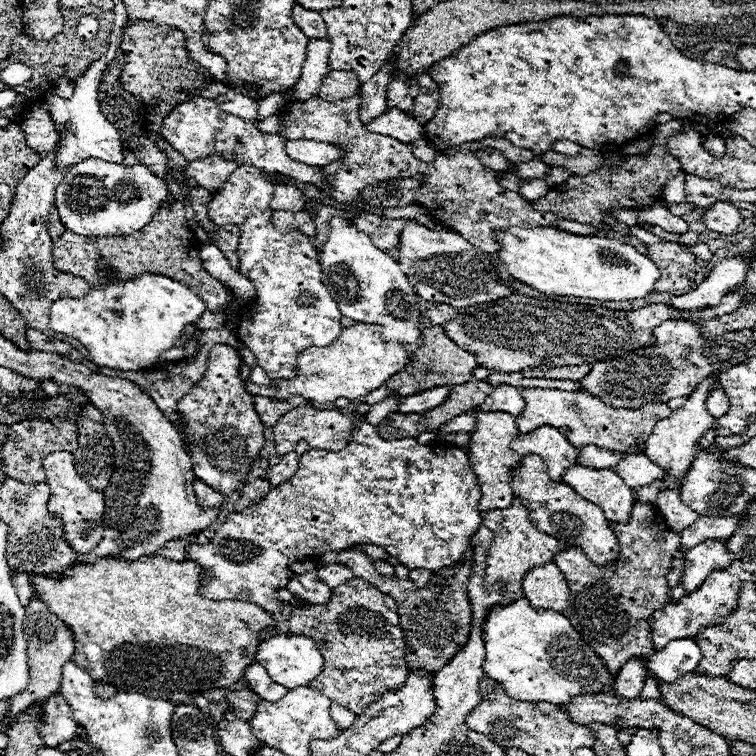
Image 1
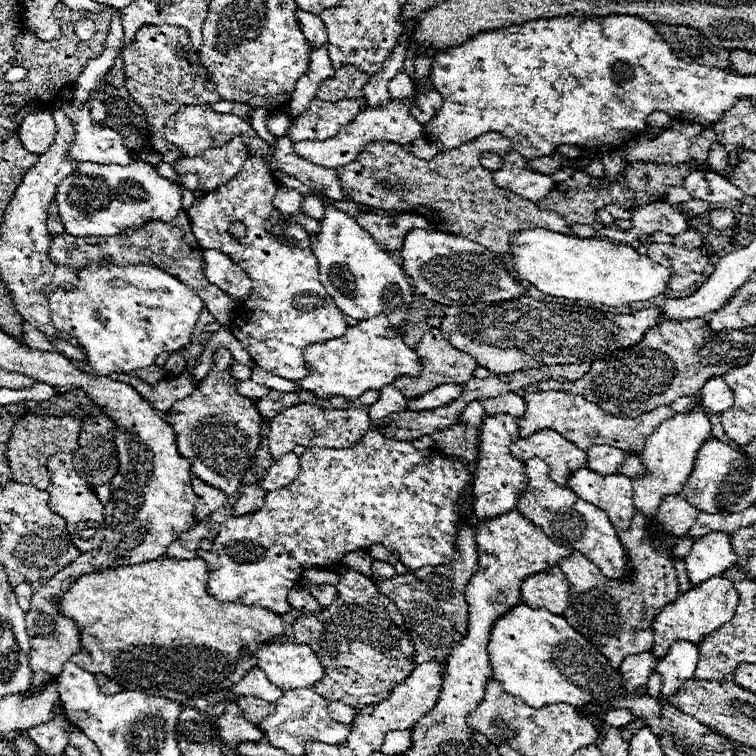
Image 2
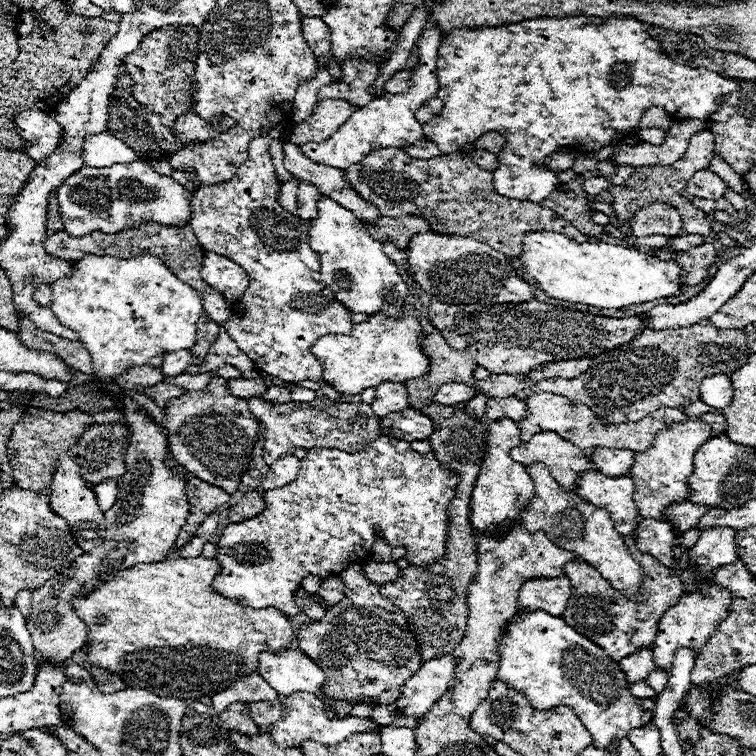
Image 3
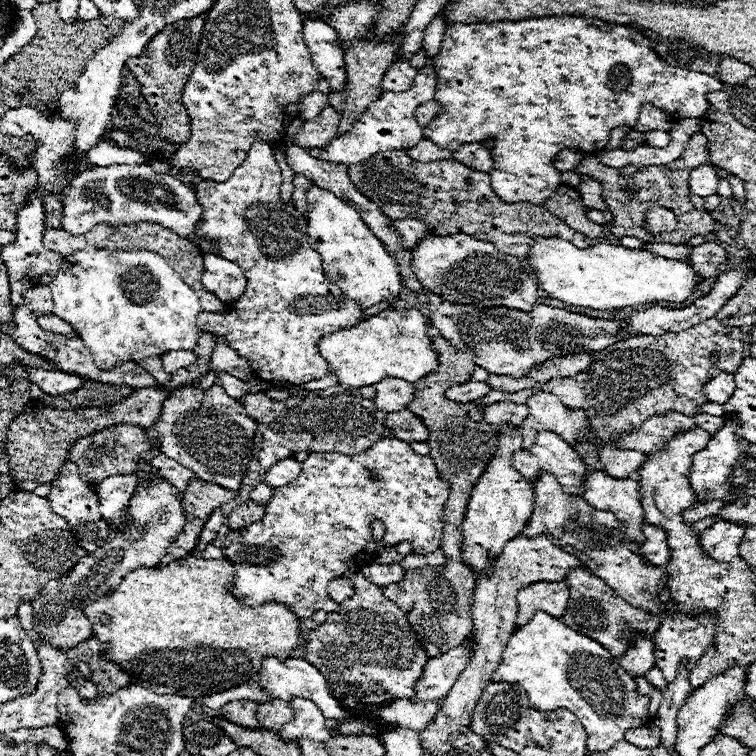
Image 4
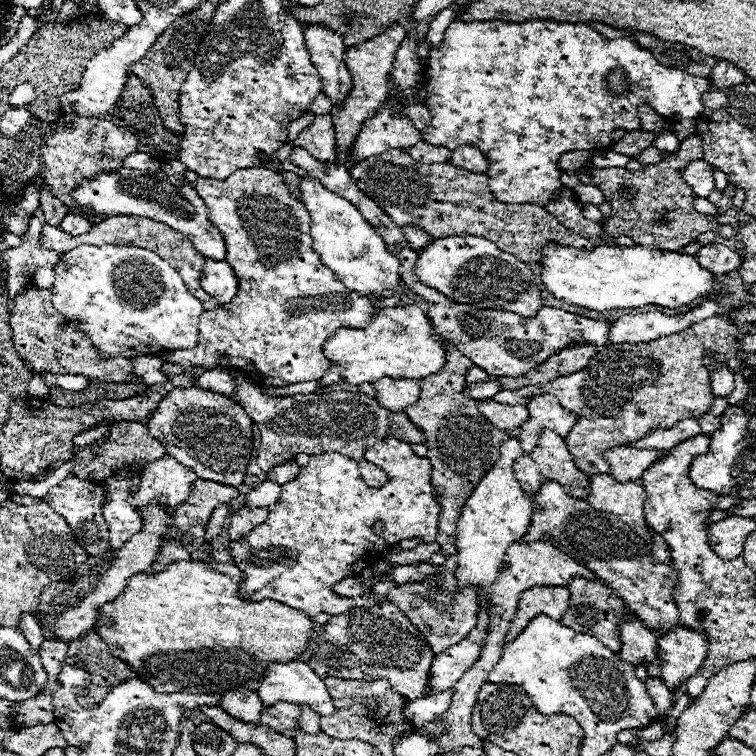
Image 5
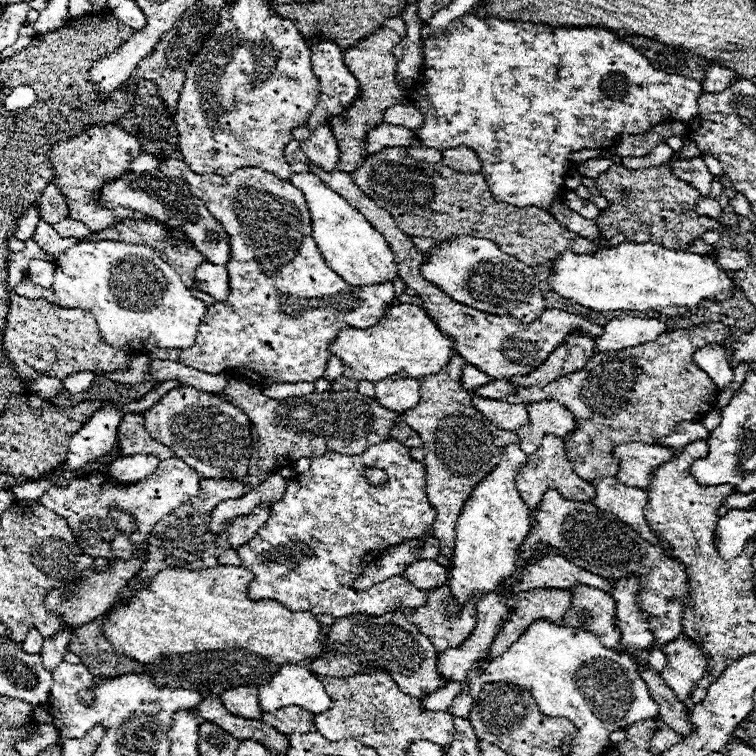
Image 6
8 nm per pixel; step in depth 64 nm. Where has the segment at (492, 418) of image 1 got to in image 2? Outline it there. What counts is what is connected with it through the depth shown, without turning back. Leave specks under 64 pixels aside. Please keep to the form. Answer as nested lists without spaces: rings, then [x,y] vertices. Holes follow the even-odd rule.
[[[498,414],[498,416],[486,416],[482,420],[480,456],[478,456],[478,466],[474,474],[474,486],[472,486],[472,496],[474,496],[472,514],[476,516],[478,522],[492,520],[494,516],[502,516],[504,512],[516,510],[514,506],[518,504],[520,492],[528,488],[528,482],[524,476],[524,462],[516,460],[508,450],[508,446],[516,442],[518,438],[520,436],[518,436],[518,426],[516,426],[514,416]]]

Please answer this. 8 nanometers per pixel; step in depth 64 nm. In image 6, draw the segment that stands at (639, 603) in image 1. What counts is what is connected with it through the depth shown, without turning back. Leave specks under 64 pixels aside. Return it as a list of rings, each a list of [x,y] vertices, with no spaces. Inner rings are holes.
[[[578,584],[572,592],[572,604],[562,624],[588,630],[600,638],[600,642],[608,648],[618,648],[620,630],[616,626],[616,602],[610,594]]]

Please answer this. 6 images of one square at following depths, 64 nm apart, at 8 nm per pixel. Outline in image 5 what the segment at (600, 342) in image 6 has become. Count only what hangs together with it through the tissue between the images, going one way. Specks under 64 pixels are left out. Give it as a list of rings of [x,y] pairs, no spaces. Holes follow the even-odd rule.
[[[716,300],[700,304],[696,310],[684,316],[666,316],[662,312],[646,312],[646,314],[624,314],[616,322],[610,324],[608,340],[610,344],[632,344],[632,342],[652,342],[660,336],[676,334],[716,314]]]

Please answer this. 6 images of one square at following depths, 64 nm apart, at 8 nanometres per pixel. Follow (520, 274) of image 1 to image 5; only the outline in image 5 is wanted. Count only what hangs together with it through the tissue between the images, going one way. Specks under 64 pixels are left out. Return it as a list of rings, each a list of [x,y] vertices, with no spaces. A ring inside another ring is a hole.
[[[548,244],[542,250],[542,282],[554,298],[566,300],[570,304],[588,308],[588,310],[612,310],[612,308],[644,308],[644,306],[660,306],[660,308],[684,308],[690,306],[696,298],[714,292],[714,274],[702,268],[692,254],[678,252],[662,252],[648,246],[598,246],[592,252],[582,252],[570,246],[554,246]]]

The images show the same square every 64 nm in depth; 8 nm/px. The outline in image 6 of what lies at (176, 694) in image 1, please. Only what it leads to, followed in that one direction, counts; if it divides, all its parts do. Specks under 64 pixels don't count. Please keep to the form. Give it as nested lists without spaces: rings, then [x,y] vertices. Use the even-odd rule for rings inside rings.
[[[214,566],[198,572],[164,568],[148,588],[128,598],[128,604],[108,612],[102,632],[116,654],[144,664],[158,686],[188,688],[216,696],[238,686],[266,684],[280,670],[280,664],[300,664],[308,658],[326,656],[316,616],[312,612],[290,612],[276,600],[250,600],[248,584],[252,580],[254,574],[242,566]]]

